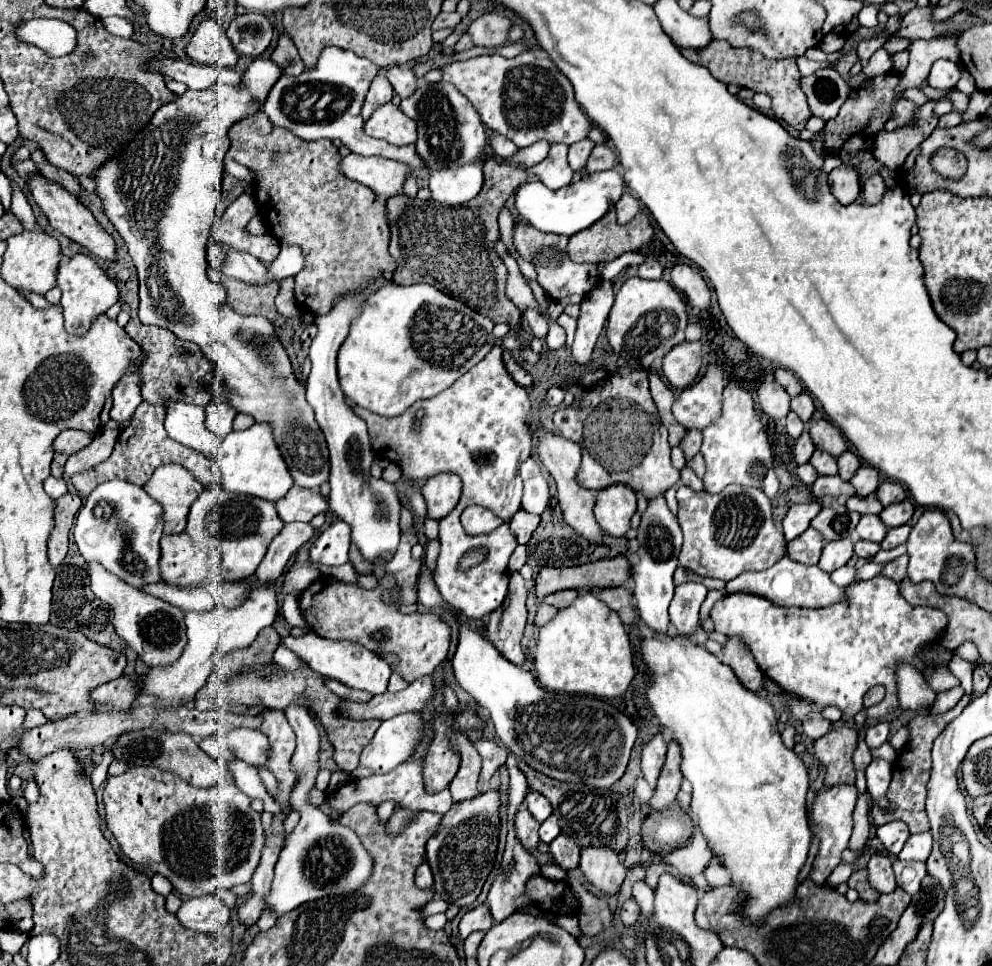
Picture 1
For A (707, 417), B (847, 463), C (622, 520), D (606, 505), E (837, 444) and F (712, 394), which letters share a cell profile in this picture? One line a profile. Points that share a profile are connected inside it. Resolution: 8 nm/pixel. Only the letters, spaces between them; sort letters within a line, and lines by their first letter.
A F
B
C D
E

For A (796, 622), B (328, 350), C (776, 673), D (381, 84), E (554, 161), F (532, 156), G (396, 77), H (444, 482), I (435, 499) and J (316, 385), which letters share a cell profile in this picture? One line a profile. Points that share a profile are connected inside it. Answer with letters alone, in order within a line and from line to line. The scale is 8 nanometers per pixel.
A C
B J
D
E
F
G
H I

